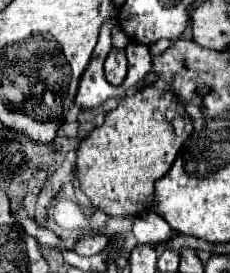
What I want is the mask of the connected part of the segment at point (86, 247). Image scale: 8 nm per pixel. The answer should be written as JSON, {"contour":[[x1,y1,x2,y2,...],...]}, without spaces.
{"contour":[[94,233,94,235,88,235,88,237,80,239,80,241,76,243,76,247,74,247,74,249,76,249,76,253,78,253,78,255,90,257,90,255,100,253,100,251,106,247,106,243,108,243,108,237]]}

